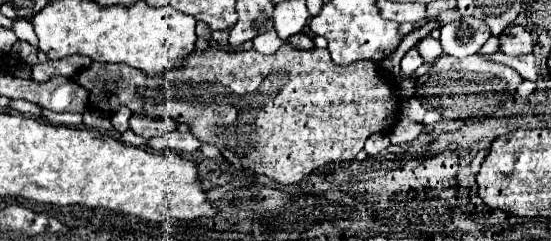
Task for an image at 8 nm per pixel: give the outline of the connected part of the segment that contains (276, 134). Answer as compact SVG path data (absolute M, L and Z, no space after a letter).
M284 43L276 53L272 55L262 55L258 51L238 51L238 53L228 53L228 51L222 51L222 49L208 49L208 51L194 51L186 61L184 61L184 67L180 69L174 69L170 71L168 75L162 75L162 77L146 77L144 73L140 73L138 69L132 69L128 65L106 65L106 63L92 63L88 69L76 73L70 77L72 81L76 81L80 87L84 87L88 91L88 101L92 107L112 115L122 107L128 107L134 115L144 115L144 117L162 117L162 119L172 119L174 123L186 123L190 127L190 133L200 139L202 143L210 143L214 145L230 163L234 165L242 165L246 169L252 169L260 175L266 175L270 179L274 179L276 183L298 183L302 177L310 175L312 171L316 171L318 167L322 167L324 163L332 163L332 161L350 161L354 159L362 149L364 149L364 143L370 135L374 133L386 133L394 127L396 123L396 111L400 111L400 97L396 92L396 88L393 84L388 83L380 75L378 75L378 69L376 69L376 63L372 61L356 61L352 65L346 65L346 67L340 67L336 65L332 59L330 59L330 53L328 49L308 49L308 51L300 51L300 49L294 49L290 43Z

